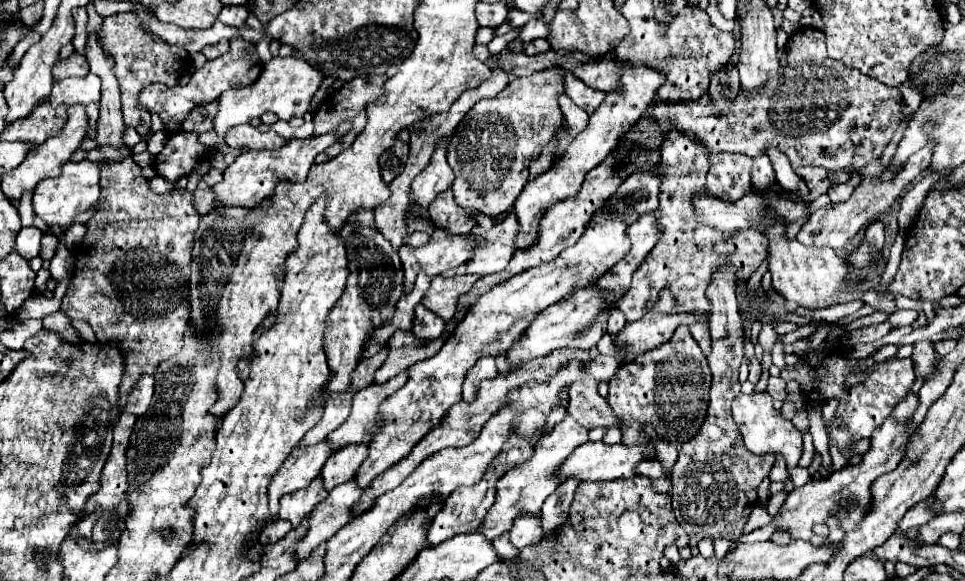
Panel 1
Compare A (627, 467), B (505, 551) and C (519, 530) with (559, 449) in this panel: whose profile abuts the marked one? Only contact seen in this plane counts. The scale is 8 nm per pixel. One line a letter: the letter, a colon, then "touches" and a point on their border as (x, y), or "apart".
A: touches (563, 461)
B: touches (499, 536)
C: touches (521, 516)

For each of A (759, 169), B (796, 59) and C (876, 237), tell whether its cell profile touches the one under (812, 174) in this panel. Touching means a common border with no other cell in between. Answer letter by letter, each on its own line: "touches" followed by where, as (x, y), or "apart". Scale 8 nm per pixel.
A: apart
B: touches (813, 165)
C: apart

